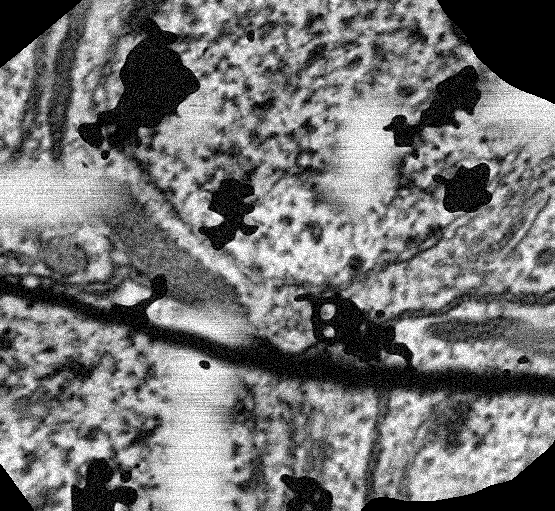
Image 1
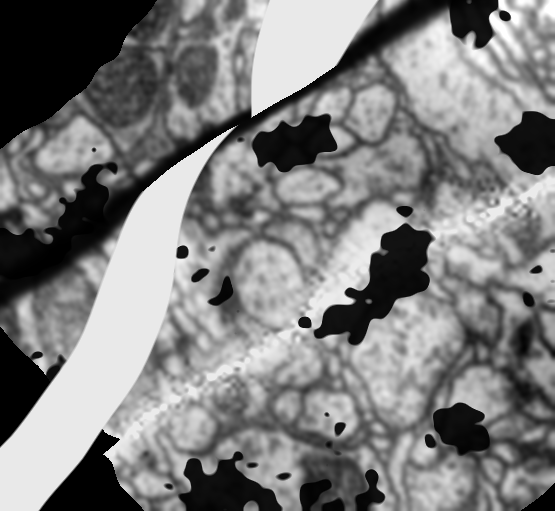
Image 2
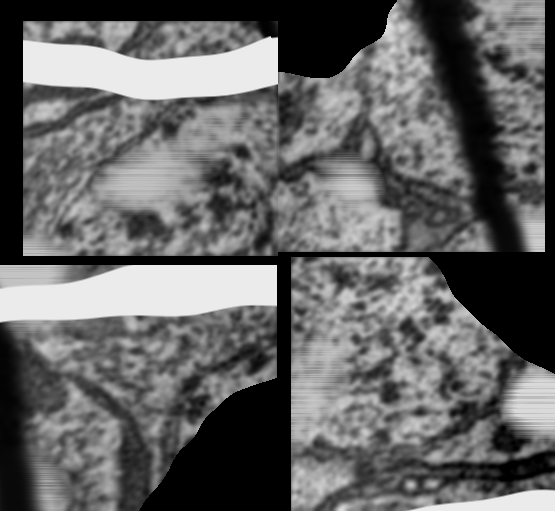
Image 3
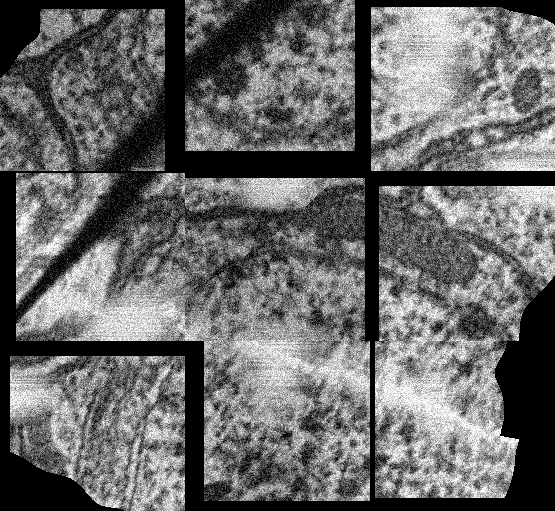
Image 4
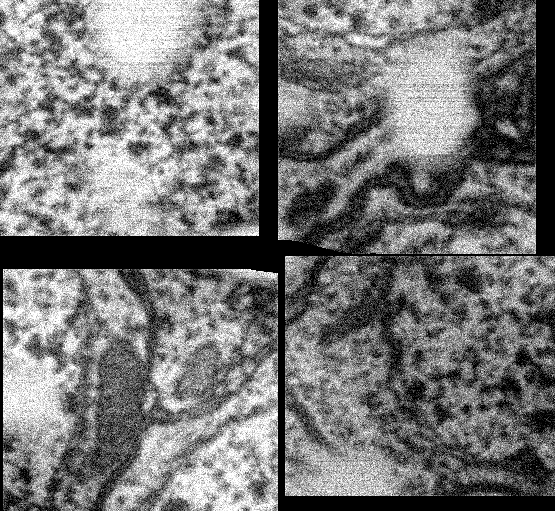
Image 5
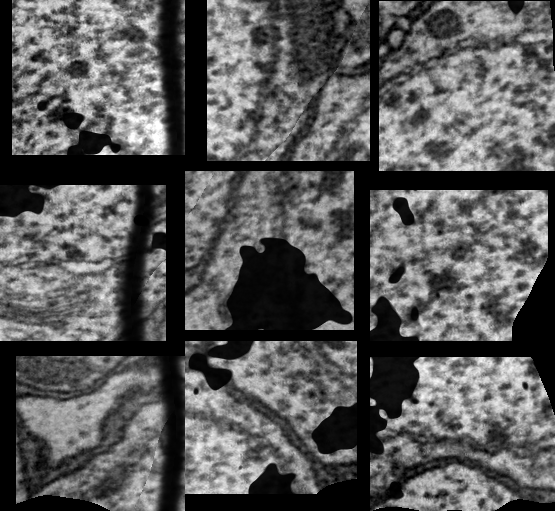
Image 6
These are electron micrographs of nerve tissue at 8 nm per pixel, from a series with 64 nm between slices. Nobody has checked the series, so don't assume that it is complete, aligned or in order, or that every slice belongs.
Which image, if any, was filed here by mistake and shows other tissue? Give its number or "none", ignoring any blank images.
2

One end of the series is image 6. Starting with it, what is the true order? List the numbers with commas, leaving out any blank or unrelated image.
6, 5, 4, 1, 3

